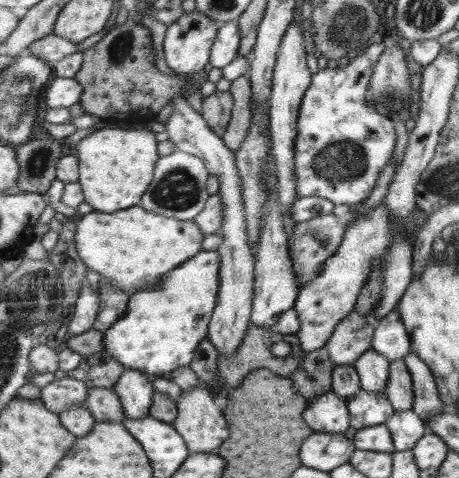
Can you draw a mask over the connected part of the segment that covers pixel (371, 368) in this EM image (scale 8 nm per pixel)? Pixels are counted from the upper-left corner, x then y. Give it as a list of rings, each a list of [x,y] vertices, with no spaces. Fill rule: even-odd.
[[[368,350],[360,356],[354,368],[359,376],[361,389],[366,392],[384,392],[390,378],[390,361],[376,350]]]

